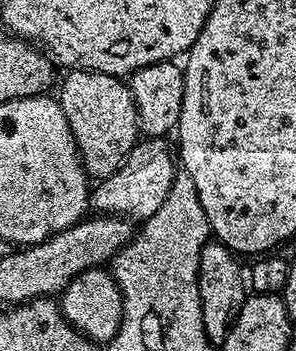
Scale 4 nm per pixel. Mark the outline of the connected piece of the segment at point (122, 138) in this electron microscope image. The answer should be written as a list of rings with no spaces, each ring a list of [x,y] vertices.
[[[72,70],[65,76],[68,77],[60,84],[58,99],[62,114],[66,114],[66,122],[74,134],[84,171],[97,181],[110,178],[114,170],[126,162],[141,135],[132,89],[121,77],[101,72]]]

